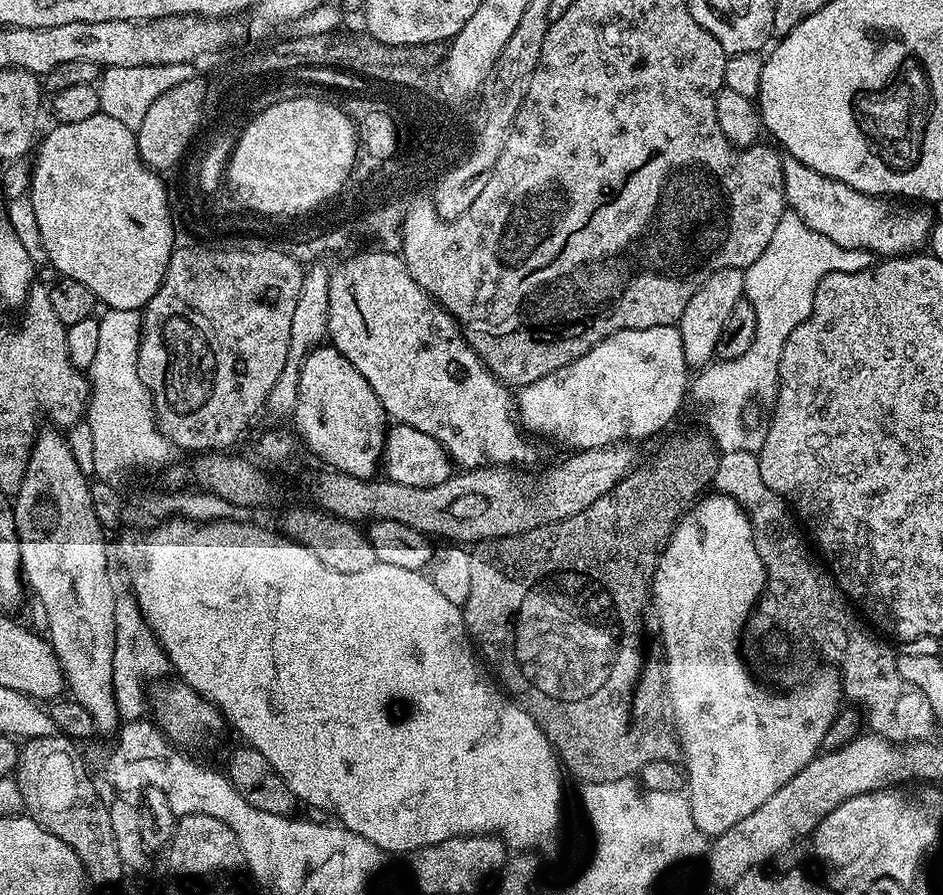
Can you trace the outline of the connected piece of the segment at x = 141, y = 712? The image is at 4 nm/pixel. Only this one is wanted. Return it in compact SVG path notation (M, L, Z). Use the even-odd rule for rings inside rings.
M124 602L116 605L116 641L114 642L114 698L118 702L118 714L121 721L135 722L145 715L150 708L150 692L144 687L148 680L159 681L170 672L168 655L158 638L152 633L148 619L136 607L135 603Z

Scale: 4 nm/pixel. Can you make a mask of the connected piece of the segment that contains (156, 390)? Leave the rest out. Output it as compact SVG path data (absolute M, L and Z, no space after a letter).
M231 238L225 244L211 248L206 242L189 243L185 252L173 251L166 274L150 302L142 309L142 331L138 350L138 374L146 390L152 395L152 407L156 409L156 425L160 432L177 449L189 448L195 454L207 454L213 450L228 450L232 443L248 428L248 423L259 414L268 403L270 390L282 374L282 366L288 361L290 350L290 326L294 326L294 309L298 307L298 294L302 290L305 269L288 254L270 250L268 246L254 243L241 243Z

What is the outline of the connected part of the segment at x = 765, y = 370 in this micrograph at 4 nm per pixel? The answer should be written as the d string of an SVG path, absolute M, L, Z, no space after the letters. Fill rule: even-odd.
M786 210L782 218L778 218L778 227L770 237L770 246L766 246L766 250L758 254L758 258L749 268L743 269L744 296L754 306L754 318L758 318L758 326L754 330L754 342L750 342L750 347L746 349L746 354L742 354L742 358L721 360L705 367L697 375L701 376L697 380L695 377L690 384L691 399L693 396L698 403L708 407L709 426L707 427L721 453L742 450L751 445L752 432L744 421L744 411L755 400L761 400L765 406L775 401L776 390L780 386L778 362L782 362L782 348L786 346L786 338L790 338L790 334L794 334L796 327L804 324L808 320L808 315L812 313L812 303L818 282L822 282L822 278L826 278L826 274L831 272L857 272L868 268L872 263L874 257L871 252L863 252L861 248L843 248L838 246L838 242L830 242L830 238L810 230L810 226L806 226L806 222L802 222L802 218L798 218L798 214L794 211Z

